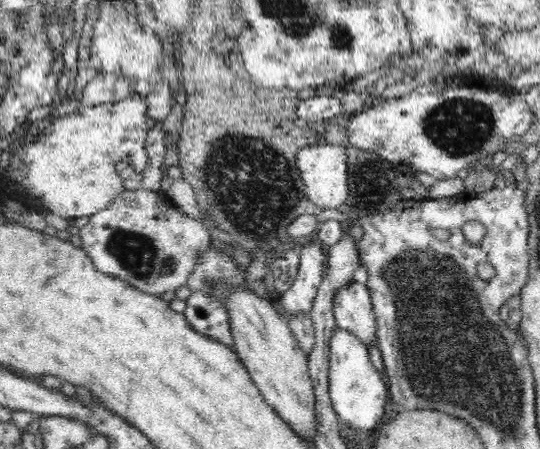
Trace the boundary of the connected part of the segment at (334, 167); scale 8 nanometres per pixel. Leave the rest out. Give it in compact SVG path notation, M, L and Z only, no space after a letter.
M313 145L296 153L296 166L306 187L312 206L322 209L338 208L348 199L348 171L346 148L340 145Z

